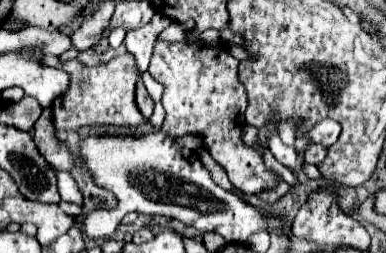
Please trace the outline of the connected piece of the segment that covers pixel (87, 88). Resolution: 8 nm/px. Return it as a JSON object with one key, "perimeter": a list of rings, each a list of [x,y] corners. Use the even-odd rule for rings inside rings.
{"perimeter":[[[132,54],[116,56],[106,64],[86,66],[80,60],[62,62],[58,56],[44,56],[48,66],[70,74],[70,90],[52,102],[52,116],[56,128],[74,130],[80,126],[140,126],[144,116],[136,108],[134,88],[138,82],[138,68]]]}

